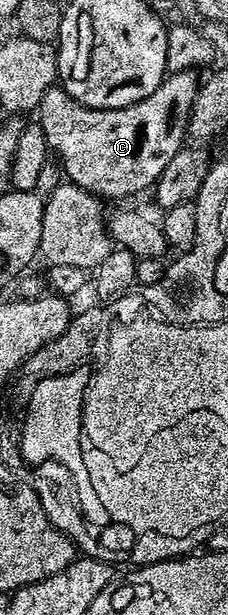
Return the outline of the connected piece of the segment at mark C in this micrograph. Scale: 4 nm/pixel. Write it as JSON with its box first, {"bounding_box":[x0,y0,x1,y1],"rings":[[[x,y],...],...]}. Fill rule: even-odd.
{"bounding_box":[38,70,198,200],"rings":[[[178,70],[169,73],[163,84],[146,100],[130,104],[126,108],[113,110],[91,110],[89,106],[75,100],[64,91],[64,87],[55,84],[45,92],[38,107],[38,124],[48,141],[48,149],[54,155],[63,177],[69,182],[86,188],[86,192],[95,194],[101,200],[108,198],[128,198],[131,194],[140,194],[144,189],[155,187],[162,168],[174,160],[179,150],[185,149],[188,132],[188,117],[196,99],[198,78],[192,70]]]}

